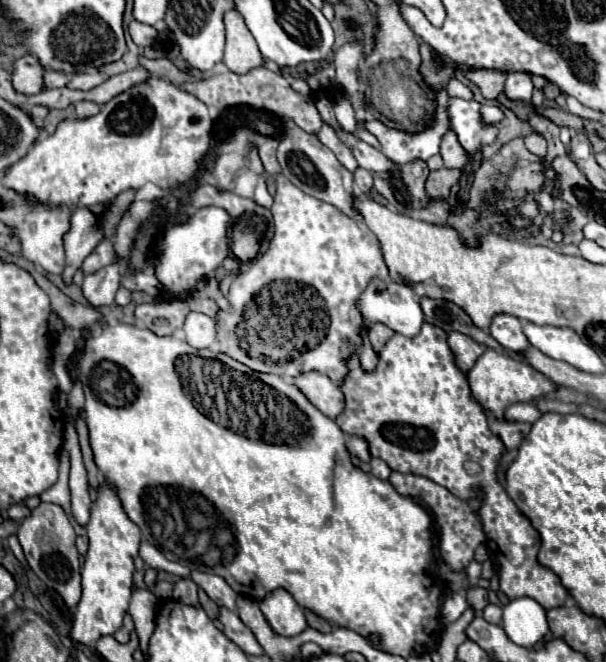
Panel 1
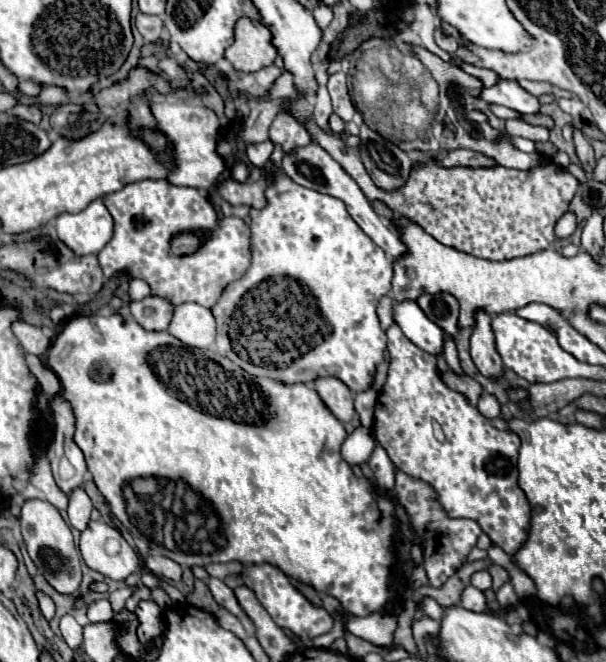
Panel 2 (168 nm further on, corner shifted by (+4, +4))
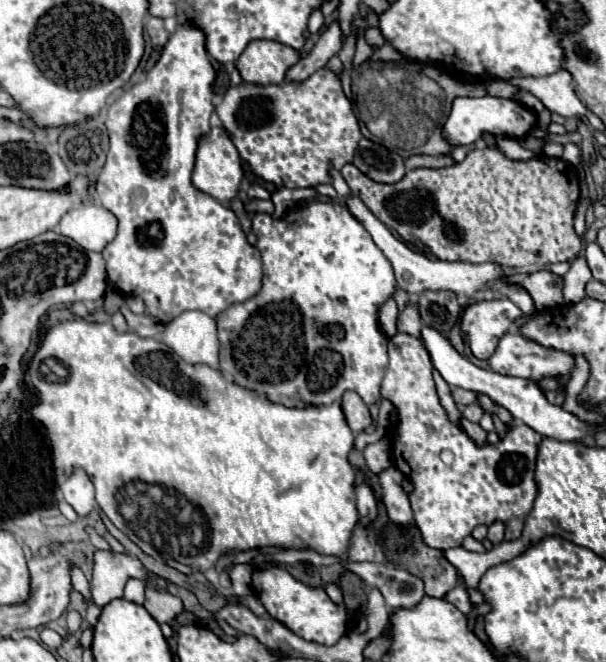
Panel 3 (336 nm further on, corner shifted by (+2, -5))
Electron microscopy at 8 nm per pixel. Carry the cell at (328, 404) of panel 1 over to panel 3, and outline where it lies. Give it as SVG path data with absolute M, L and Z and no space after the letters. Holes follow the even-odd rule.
M355 391L343 393L341 407L343 407L343 413L345 413L345 421L347 421L347 425L351 427L353 433L361 433L371 425L369 409L363 403L363 399L359 399L359 395L355 395Z

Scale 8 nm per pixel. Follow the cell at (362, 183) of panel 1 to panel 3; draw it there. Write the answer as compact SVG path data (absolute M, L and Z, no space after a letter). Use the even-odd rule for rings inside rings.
M479 145L457 165L443 169L413 169L395 185L375 183L351 163L341 169L341 175L351 193L357 195L379 221L403 241L415 245L417 251L431 253L443 261L463 261L473 265L495 263L505 269L541 269L547 263L571 261L583 249L583 243L573 229L573 215L579 201L579 179L575 167L563 159L537 155L529 161L513 161L499 149Z

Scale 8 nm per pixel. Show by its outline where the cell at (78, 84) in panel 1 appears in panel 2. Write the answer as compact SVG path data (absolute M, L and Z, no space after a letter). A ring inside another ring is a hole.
M43 88L35 98L35 102L43 104L43 106L47 106L47 104L63 104L65 100L67 100L67 94L63 90L57 90L57 88Z

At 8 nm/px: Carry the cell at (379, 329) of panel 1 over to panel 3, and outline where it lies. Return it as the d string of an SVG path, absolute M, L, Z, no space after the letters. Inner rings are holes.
M389 299L389 301L381 307L379 325L381 325L381 331L383 331L387 337L393 337L393 335L397 333L397 327L395 327L395 323L397 323L397 313L399 313L399 309L397 309L397 305L395 305L393 299Z

